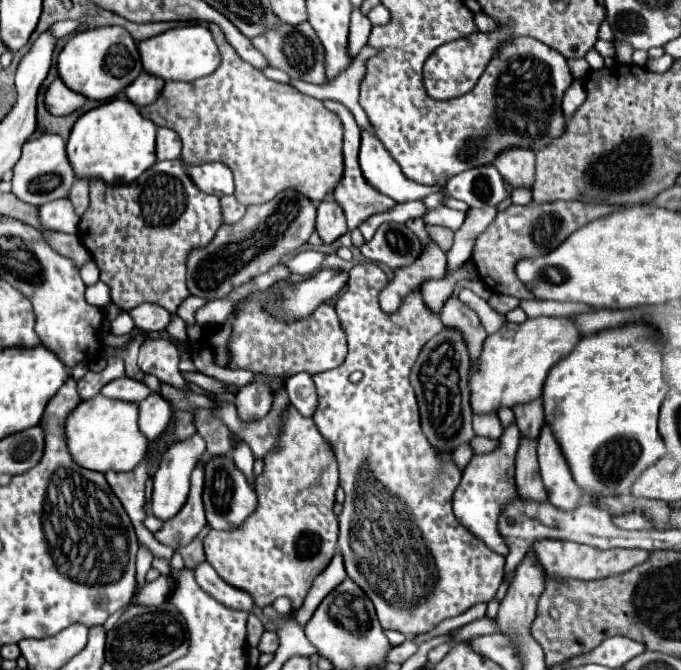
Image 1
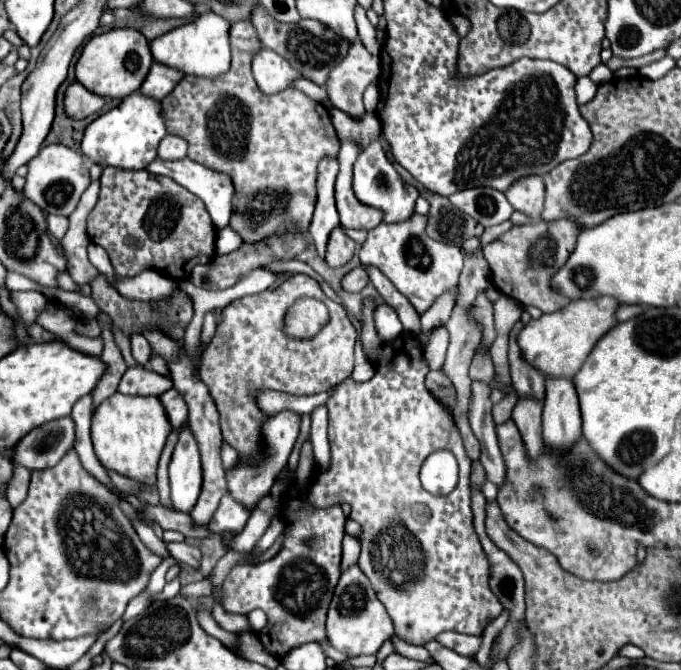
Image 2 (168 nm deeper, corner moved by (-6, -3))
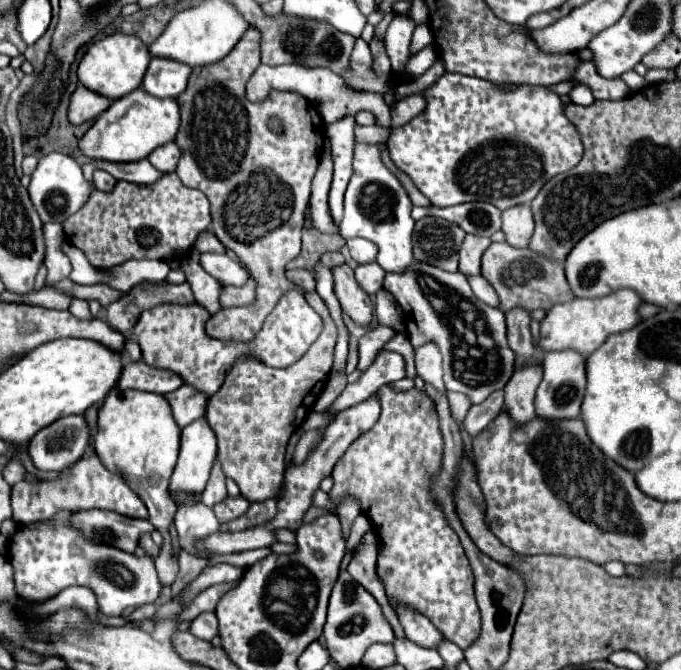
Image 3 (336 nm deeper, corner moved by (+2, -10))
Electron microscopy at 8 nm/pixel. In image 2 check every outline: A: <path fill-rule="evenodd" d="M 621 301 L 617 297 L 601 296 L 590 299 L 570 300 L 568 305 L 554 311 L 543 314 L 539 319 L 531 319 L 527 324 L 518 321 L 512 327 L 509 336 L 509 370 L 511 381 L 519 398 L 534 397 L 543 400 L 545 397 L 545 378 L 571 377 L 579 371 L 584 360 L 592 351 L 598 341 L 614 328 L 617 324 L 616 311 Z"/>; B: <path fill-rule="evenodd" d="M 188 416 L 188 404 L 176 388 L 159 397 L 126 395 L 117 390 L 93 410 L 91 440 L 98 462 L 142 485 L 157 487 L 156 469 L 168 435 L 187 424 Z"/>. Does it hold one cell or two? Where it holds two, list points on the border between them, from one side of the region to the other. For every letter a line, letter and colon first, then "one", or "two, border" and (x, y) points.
A: two, border (525, 324), (517, 335), (517, 344), (523, 357), (545, 377)
B: two, border (159, 397), (169, 423), (174, 428)

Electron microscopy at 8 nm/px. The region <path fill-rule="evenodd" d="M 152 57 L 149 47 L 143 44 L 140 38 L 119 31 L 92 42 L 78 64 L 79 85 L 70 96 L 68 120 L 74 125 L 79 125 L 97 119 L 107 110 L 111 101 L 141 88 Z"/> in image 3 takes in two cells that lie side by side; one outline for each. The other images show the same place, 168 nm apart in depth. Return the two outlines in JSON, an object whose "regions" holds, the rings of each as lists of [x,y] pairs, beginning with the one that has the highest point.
{"regions":[[[[116,31],[112,35],[97,39],[96,42],[90,44],[78,64],[79,85],[109,98],[110,101],[116,101],[136,88],[141,88],[152,57],[149,47],[143,44],[140,38]]],[[[78,85],[70,96],[68,104],[68,120],[74,125],[83,124],[88,120],[97,119],[110,106],[109,98],[100,96],[87,87]]]]}

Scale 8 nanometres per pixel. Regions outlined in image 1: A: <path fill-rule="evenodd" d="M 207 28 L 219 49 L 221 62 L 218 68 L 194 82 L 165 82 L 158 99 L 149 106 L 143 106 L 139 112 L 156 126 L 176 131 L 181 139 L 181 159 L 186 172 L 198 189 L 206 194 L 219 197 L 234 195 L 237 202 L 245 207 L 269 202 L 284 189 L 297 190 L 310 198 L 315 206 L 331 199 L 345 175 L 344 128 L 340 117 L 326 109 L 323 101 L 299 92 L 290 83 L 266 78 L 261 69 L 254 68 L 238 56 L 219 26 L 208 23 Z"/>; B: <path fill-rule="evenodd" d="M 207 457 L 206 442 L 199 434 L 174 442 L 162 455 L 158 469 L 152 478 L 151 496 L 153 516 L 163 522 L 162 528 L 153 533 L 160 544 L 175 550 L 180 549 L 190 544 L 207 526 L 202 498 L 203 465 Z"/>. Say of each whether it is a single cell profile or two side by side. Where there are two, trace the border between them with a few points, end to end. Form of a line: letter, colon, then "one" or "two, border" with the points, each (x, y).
A: two, border (185, 164), (200, 165), (210, 162), (224, 164), (232, 174), (234, 194)
B: two, border (204, 459), (190, 474), (189, 489), (183, 506), (163, 522)

